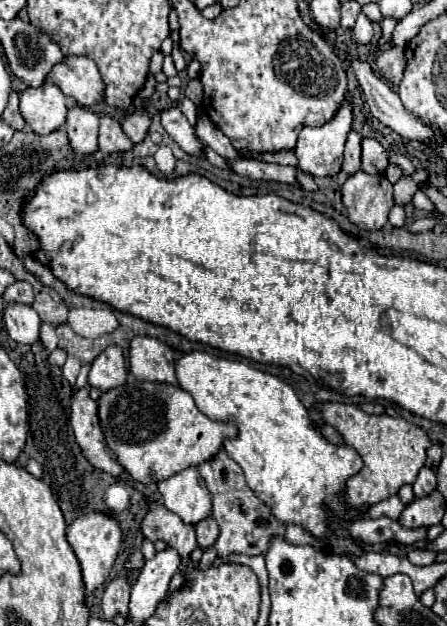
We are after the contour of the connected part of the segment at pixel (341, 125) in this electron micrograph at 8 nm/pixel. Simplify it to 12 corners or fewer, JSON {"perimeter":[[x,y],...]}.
{"perimeter":[[346,99],[332,121],[304,127],[298,169],[336,175],[354,119]]}

